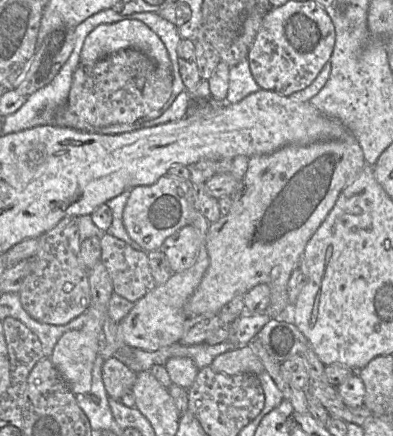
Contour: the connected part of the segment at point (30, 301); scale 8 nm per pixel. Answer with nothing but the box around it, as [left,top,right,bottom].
[19,217,91,325]

